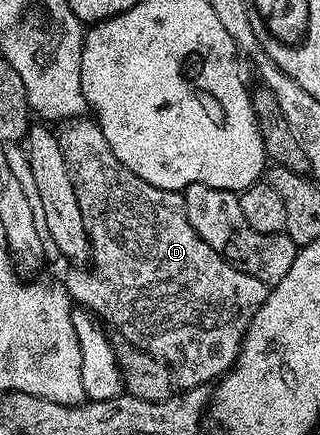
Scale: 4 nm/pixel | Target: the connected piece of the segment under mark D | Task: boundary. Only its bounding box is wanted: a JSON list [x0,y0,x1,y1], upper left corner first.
[56,117,268,389]

